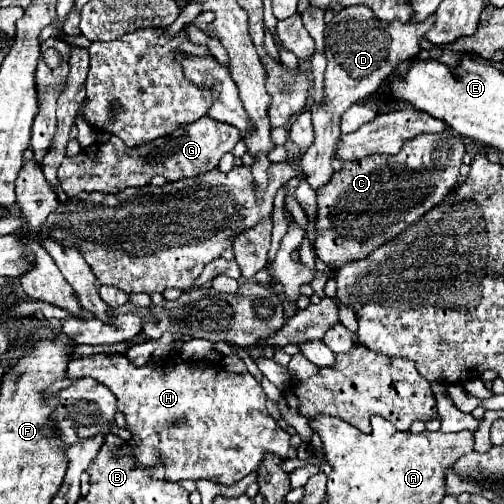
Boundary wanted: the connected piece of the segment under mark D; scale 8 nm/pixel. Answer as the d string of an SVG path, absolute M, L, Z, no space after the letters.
M354 5L354 7L346 7L342 9L338 15L334 15L334 19L330 23L326 23L326 31L324 31L324 39L326 39L326 59L328 59L328 67L324 73L324 89L326 89L326 99L324 99L324 107L312 107L312 121L314 121L314 131L316 131L316 141L312 143L312 147L304 153L300 165L306 173L306 181L310 183L312 189L318 189L322 185L326 185L334 173L332 169L332 157L336 151L336 141L340 141L340 117L342 113L354 105L356 101L362 101L364 97L376 93L376 89L396 71L396 67L400 67L404 61L412 59L418 51L420 51L420 39L428 33L428 29L432 27L432 21L436 21L436 15L430 15L426 21L420 23L384 23L378 21L374 17L374 13L364 7L364 5Z

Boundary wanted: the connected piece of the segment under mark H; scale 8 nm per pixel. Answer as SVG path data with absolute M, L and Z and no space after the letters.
M96 353L72 359L68 365L68 377L72 381L92 377L112 389L119 403L118 409L126 415L128 431L134 435L132 445L136 459L142 465L152 465L152 461L160 457L166 465L168 481L210 479L216 483L232 485L246 477L250 471L256 471L266 453L286 459L290 449L290 435L282 427L276 427L278 423L270 417L266 409L266 393L262 391L260 383L250 373L228 373L219 364L194 369L192 363L195 362L180 359L180 355L170 355L170 361L150 357L146 365L136 367L126 355Z

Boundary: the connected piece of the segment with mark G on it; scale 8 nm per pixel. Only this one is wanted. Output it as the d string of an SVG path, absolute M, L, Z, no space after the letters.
M208 115L200 121L194 121L192 125L184 125L184 129L176 129L172 137L158 137L156 141L138 145L136 149L128 149L120 137L112 135L110 141L88 145L88 149L82 149L76 157L64 157L58 169L58 179L66 195L74 197L82 191L120 193L126 187L142 187L148 185L154 175L162 175L168 181L196 177L214 169L220 157L226 151L232 151L240 139L240 131L234 125L216 121Z

